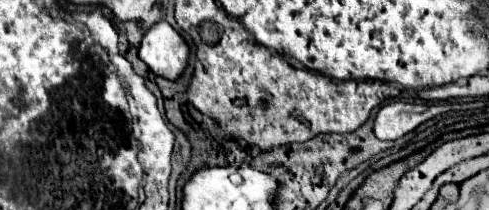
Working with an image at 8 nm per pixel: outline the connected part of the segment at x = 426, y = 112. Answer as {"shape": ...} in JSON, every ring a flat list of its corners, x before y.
{"shape":[[403,101,387,103,379,109,373,121,373,133,377,139,393,141,403,137,405,133,411,133,423,121,451,109,453,109,451,103,441,103,441,105,419,105,419,103,403,103]]}

